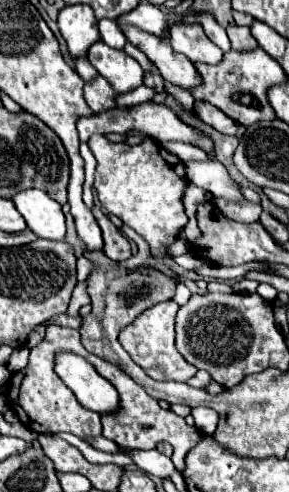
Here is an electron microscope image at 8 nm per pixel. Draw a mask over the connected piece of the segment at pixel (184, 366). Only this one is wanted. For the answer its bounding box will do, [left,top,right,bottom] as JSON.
[119,301,197,381]

